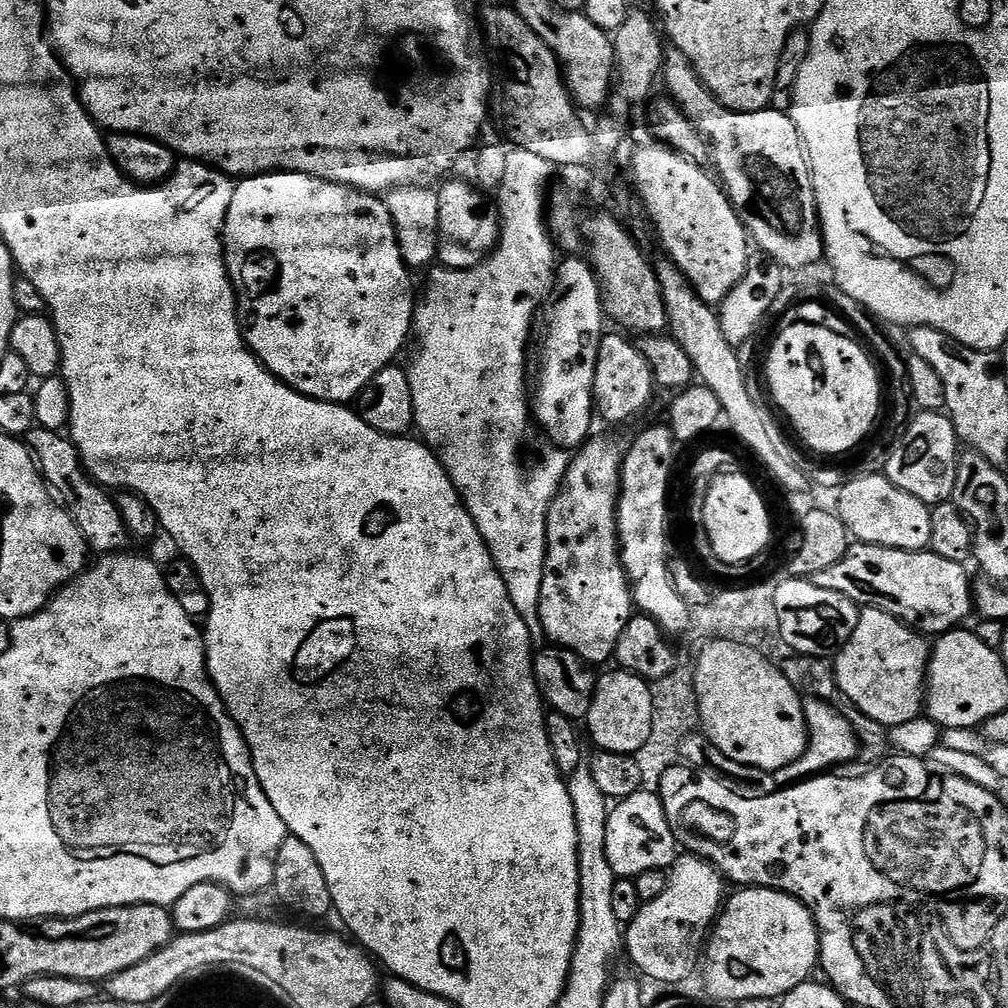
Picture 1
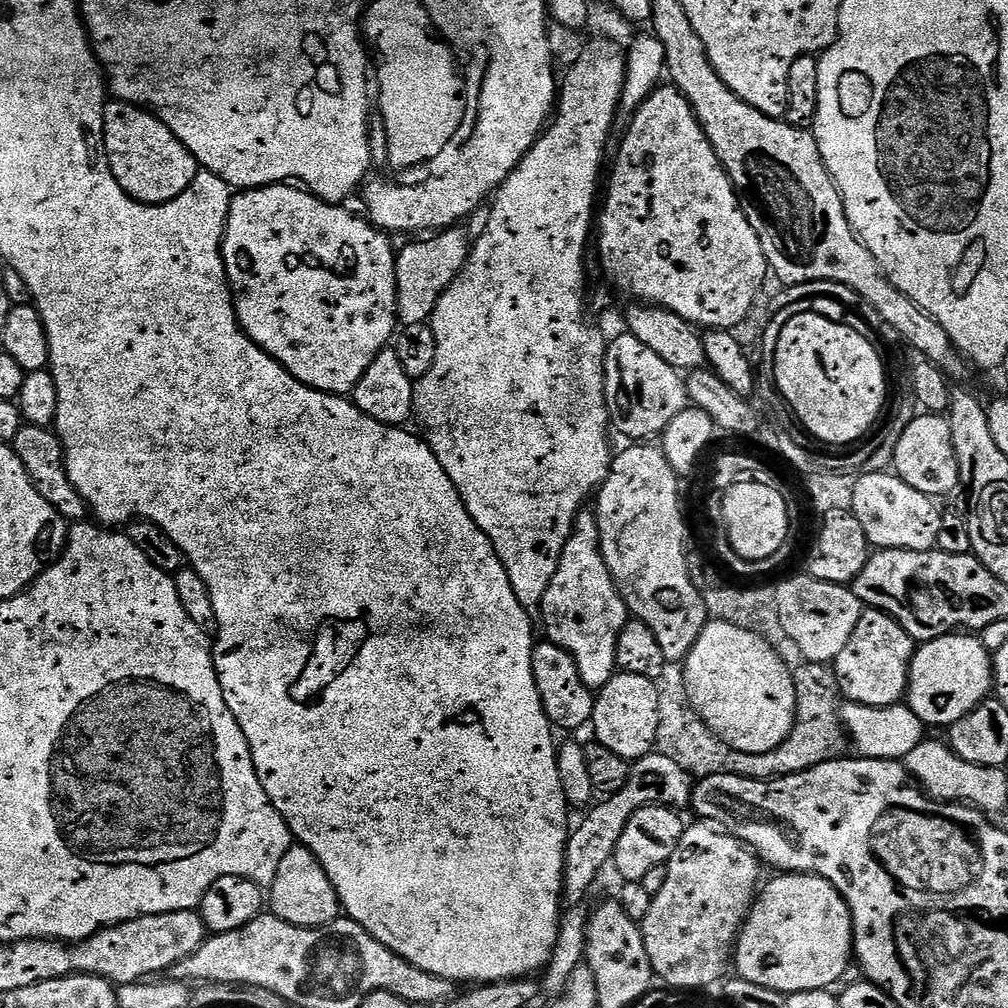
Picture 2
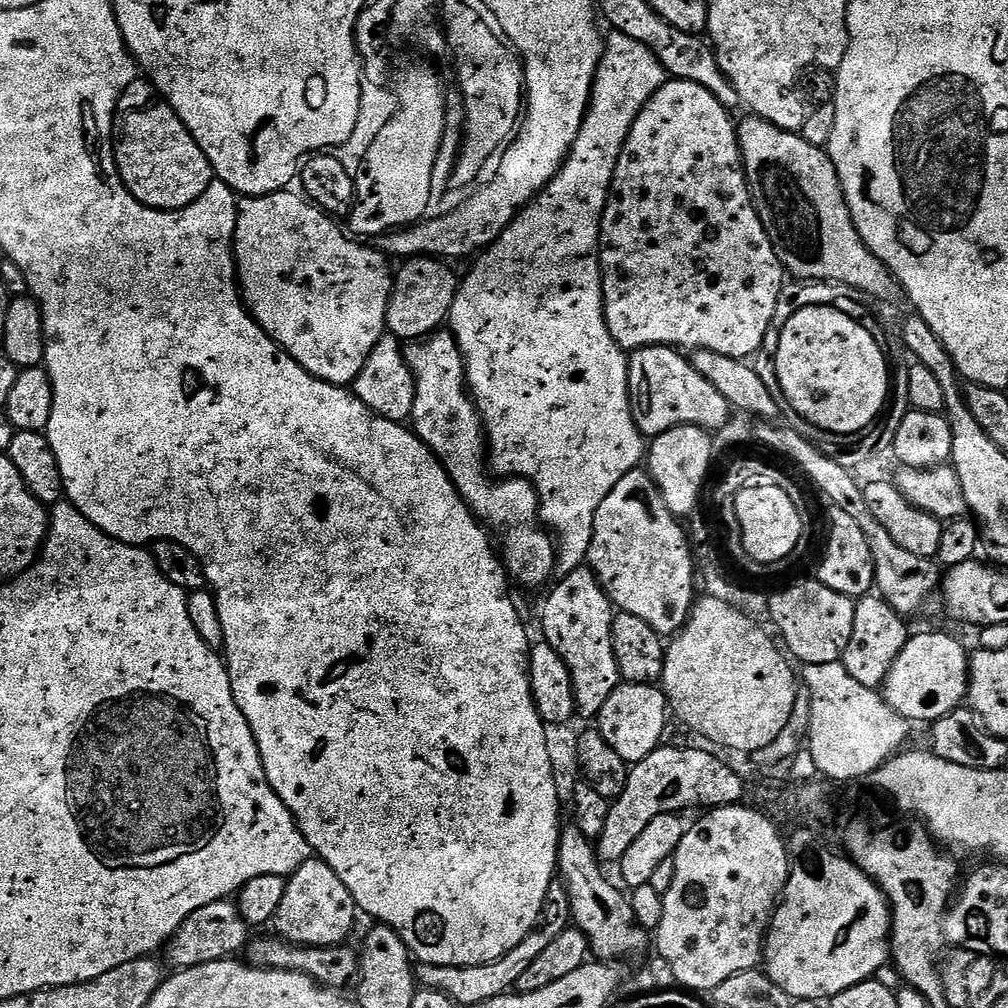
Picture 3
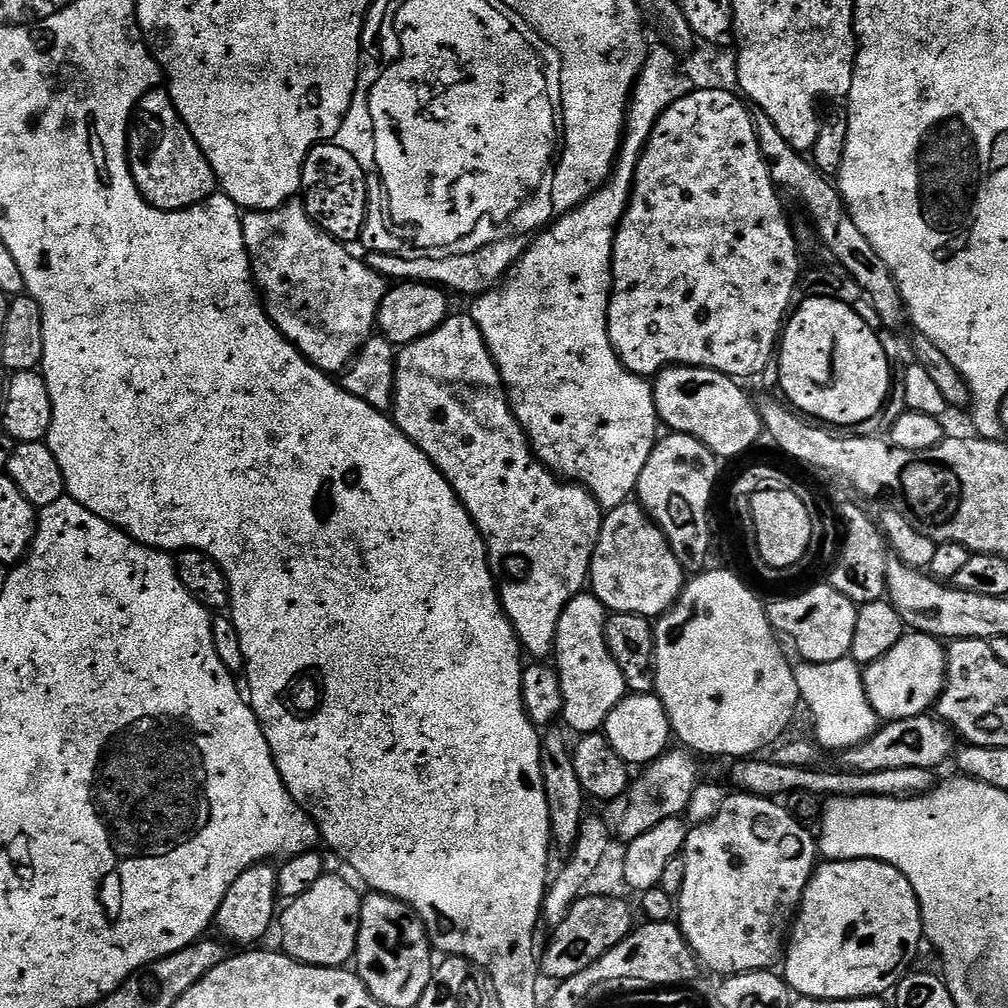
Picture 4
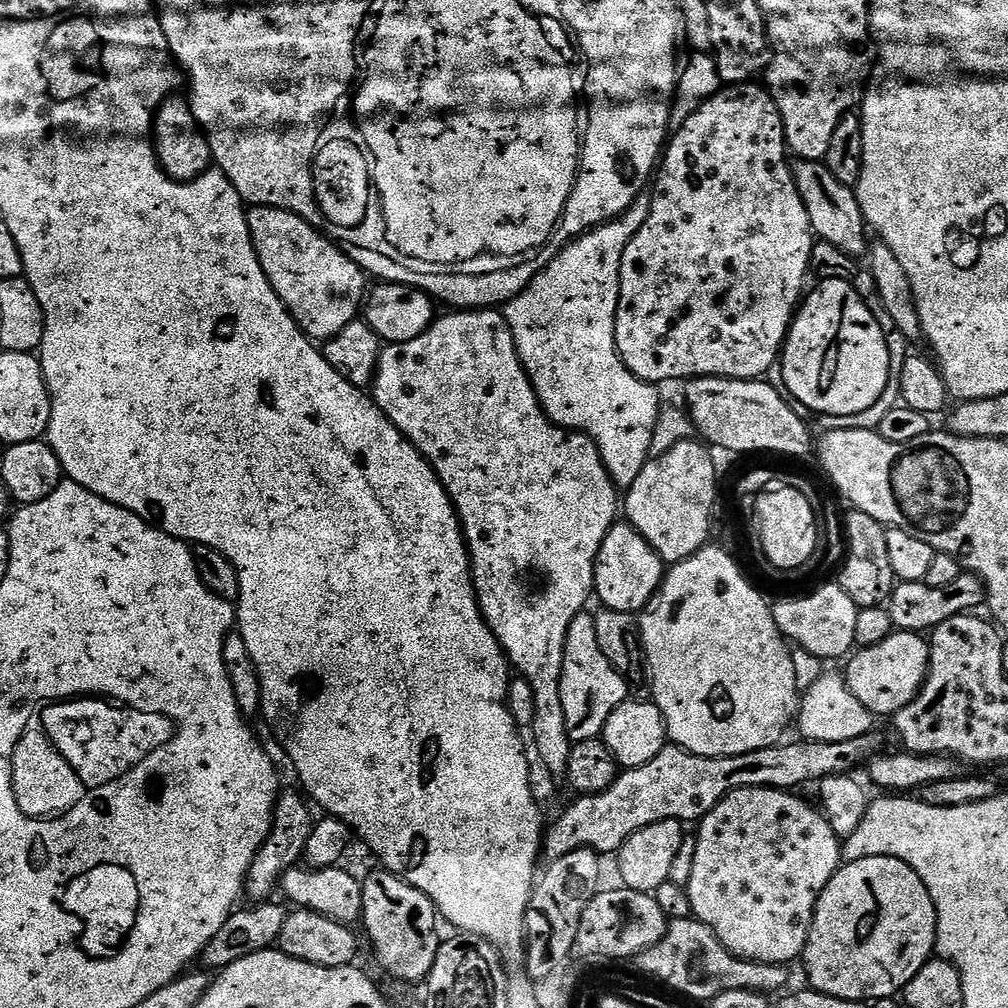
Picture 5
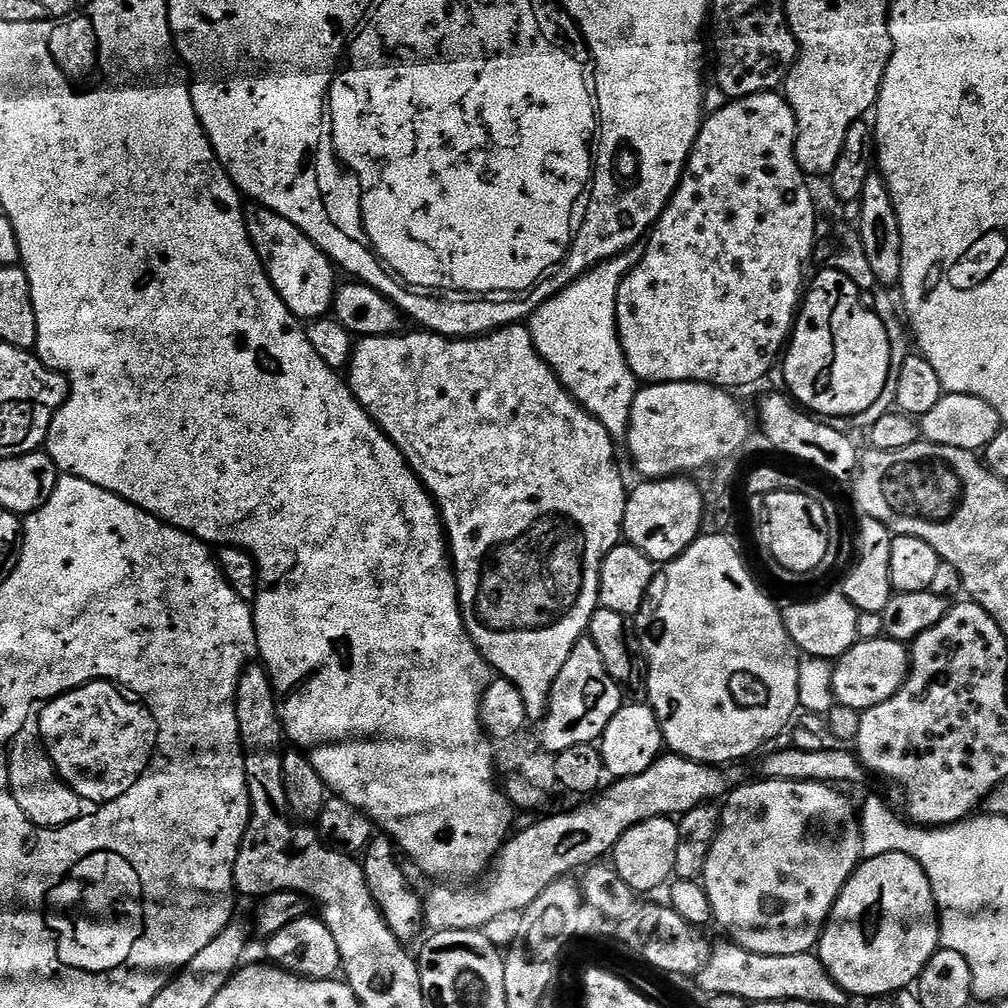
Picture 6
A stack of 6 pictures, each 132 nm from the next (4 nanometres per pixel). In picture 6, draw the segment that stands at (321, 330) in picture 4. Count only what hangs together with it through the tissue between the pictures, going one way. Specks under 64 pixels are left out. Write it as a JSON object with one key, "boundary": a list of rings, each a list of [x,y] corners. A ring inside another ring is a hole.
{"boundary":[[[249,203],[244,209],[244,221],[250,242],[282,302],[301,322],[325,319],[333,311],[338,287],[338,272],[328,255],[294,222],[266,206]]]}

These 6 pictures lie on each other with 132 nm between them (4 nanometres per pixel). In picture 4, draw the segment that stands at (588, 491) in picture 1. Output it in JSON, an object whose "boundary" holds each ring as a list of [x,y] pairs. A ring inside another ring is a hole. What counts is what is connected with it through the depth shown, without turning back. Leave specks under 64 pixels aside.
{"boundary":[[[581,594],[566,605],[562,610],[562,618],[558,618],[556,643],[554,645],[554,667],[560,675],[562,694],[564,695],[563,723],[568,723],[576,734],[599,732],[603,729],[606,718],[618,706],[626,695],[622,670],[618,670],[618,662],[610,654],[606,646],[606,626],[608,625],[609,611],[597,596]]]}

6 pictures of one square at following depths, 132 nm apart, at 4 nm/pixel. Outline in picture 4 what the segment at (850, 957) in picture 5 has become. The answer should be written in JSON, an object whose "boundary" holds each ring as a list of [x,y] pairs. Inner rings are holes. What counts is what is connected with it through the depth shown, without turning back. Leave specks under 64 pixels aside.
{"boundary":[[[830,860],[821,863],[812,873],[810,882],[804,891],[800,903],[800,911],[795,913],[794,923],[790,928],[790,939],[786,944],[786,955],[782,960],[782,975],[797,997],[809,996],[819,1000],[841,1000],[842,998],[862,998],[863,996],[883,997],[884,992],[891,993],[896,985],[908,975],[916,955],[920,952],[920,944],[924,940],[924,923],[920,913],[920,903],[914,894],[914,886],[906,882],[906,878],[894,866],[881,860]]]}

